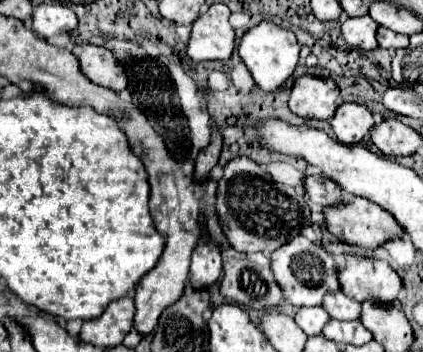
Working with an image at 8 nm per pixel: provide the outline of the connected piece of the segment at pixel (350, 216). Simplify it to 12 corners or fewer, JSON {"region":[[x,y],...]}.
{"region":[[365,198],[325,208],[327,230],[367,250],[403,238]]}

